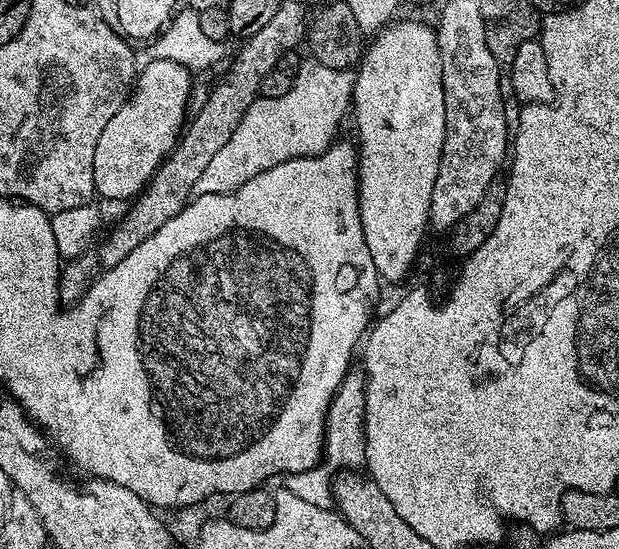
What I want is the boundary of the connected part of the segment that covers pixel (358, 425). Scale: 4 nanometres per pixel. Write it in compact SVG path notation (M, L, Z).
M352 368L336 388L326 413L326 437L322 444L322 460L304 472L287 474L284 488L292 496L313 504L315 508L331 509L334 506L334 478L343 470L358 470L366 464L366 437L364 436L364 396L366 395L366 372Z

